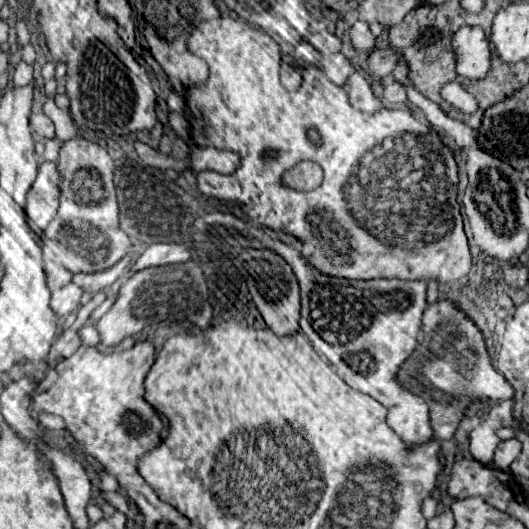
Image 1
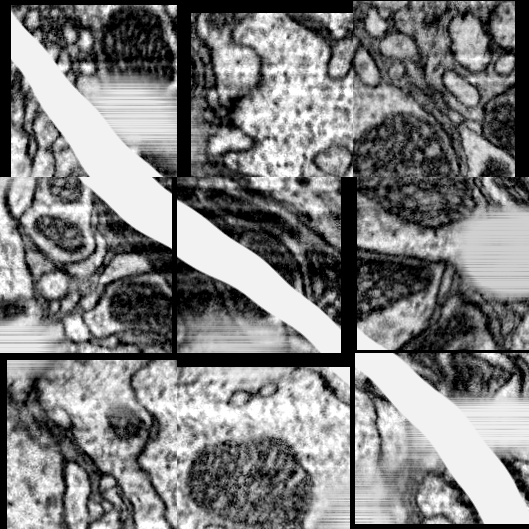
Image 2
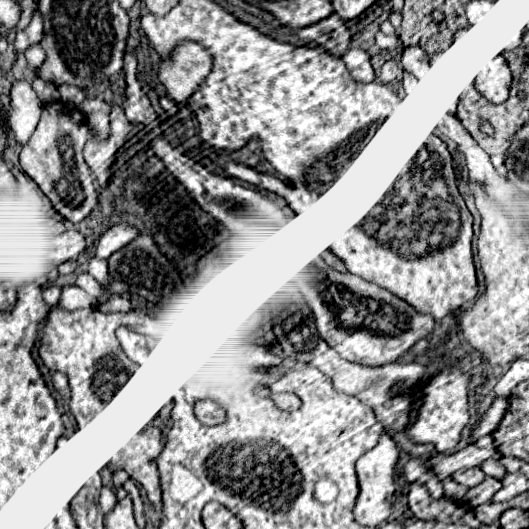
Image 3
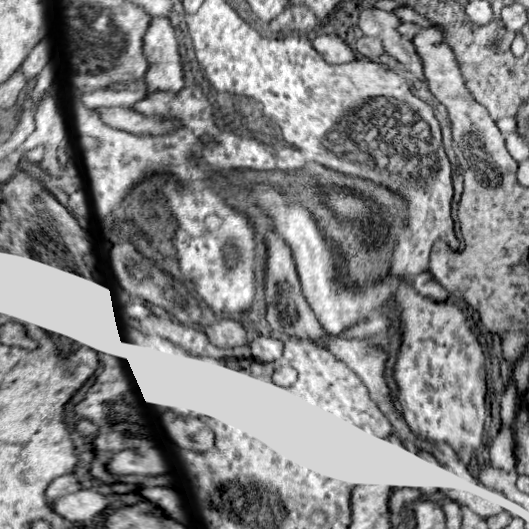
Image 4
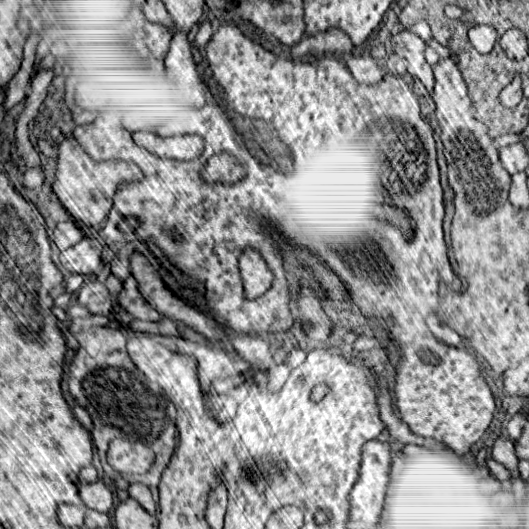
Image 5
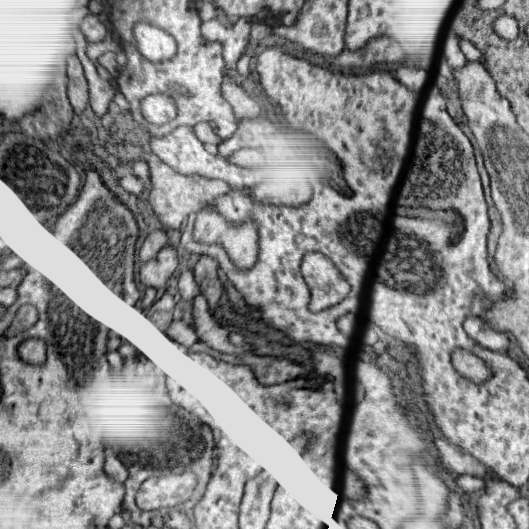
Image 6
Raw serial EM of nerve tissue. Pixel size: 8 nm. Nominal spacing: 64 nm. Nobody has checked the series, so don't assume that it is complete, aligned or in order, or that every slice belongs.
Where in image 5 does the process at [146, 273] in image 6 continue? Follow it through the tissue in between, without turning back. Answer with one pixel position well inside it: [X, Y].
[82, 259]

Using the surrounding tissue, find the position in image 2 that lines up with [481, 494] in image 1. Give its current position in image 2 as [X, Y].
[449, 512]

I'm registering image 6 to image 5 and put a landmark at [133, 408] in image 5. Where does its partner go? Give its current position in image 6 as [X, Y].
[169, 442]

